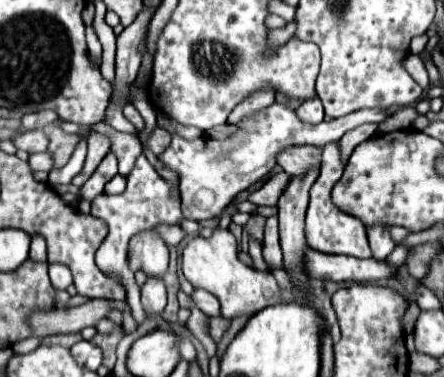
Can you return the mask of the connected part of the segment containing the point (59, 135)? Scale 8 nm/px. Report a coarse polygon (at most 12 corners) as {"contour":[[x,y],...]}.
{"contour":[[59,126],[43,130],[55,168],[69,162],[79,134],[67,134]]}

